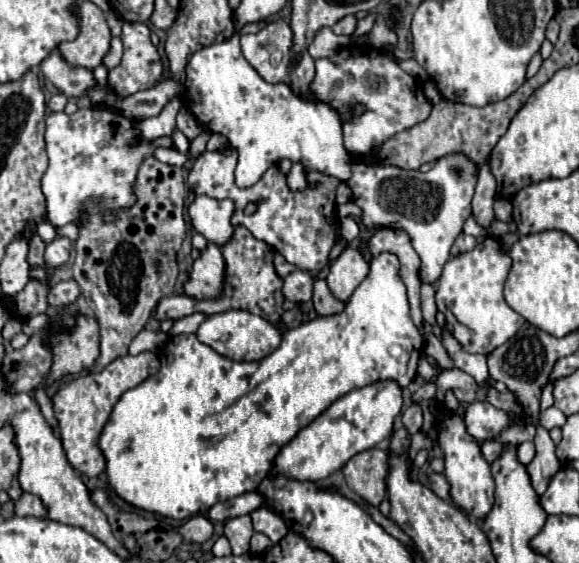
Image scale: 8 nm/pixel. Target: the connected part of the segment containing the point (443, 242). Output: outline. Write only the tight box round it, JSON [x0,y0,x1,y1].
[347,153,475,283]

